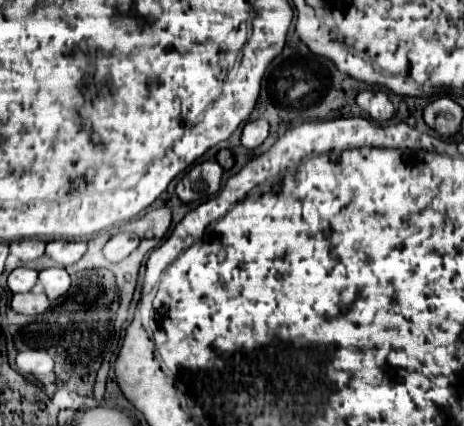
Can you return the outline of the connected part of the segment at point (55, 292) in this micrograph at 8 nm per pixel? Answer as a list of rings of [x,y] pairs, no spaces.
[[[50,267],[40,271],[40,283],[44,285],[44,291],[50,301],[58,299],[70,289],[70,275],[64,267]]]

